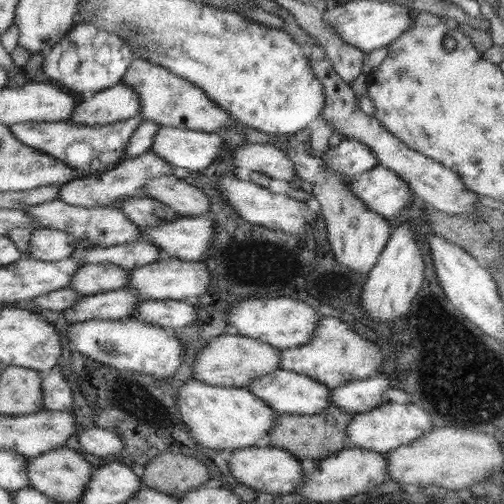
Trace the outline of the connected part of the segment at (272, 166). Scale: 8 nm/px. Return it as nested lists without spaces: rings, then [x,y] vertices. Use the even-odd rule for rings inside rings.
[[[241,142],[241,145],[234,149],[232,159],[235,168],[244,174],[260,172],[274,180],[289,183],[298,178],[294,161],[288,157],[288,153],[284,153],[271,142],[268,144]]]

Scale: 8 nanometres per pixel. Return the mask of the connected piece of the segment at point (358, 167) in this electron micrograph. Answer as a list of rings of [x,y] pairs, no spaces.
[[[343,138],[337,146],[329,147],[320,156],[326,161],[326,167],[330,167],[336,173],[342,173],[348,181],[378,165],[376,153],[368,149],[366,143],[356,139]]]

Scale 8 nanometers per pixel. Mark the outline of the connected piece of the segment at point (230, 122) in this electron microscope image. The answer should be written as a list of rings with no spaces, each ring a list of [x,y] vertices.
[[[136,58],[130,68],[126,70],[126,74],[122,76],[122,81],[128,83],[130,87],[134,87],[136,94],[140,95],[139,114],[144,120],[152,120],[163,126],[172,126],[188,131],[212,133],[236,126],[236,121],[231,118],[231,114],[222,109],[220,105],[216,105],[202,88],[194,85],[188,79],[144,59]]]

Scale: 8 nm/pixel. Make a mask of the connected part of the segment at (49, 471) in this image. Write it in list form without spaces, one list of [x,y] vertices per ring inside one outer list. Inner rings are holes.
[[[55,446],[48,452],[29,458],[30,486],[54,502],[79,503],[93,478],[95,467],[84,459],[84,455],[67,446]]]

